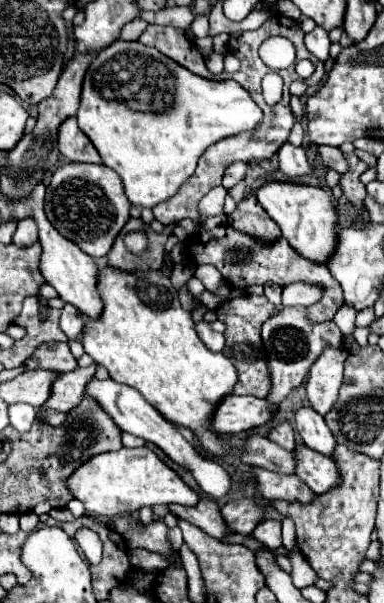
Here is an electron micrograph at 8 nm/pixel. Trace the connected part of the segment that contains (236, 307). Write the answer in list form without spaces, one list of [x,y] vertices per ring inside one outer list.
[[[243,295],[239,299],[231,299],[227,303],[221,303],[217,307],[217,319],[225,323],[225,349],[223,355],[235,365],[239,379],[235,383],[233,393],[235,395],[253,395],[253,397],[265,397],[271,383],[267,375],[267,361],[261,345],[261,325],[275,313],[275,305],[267,301],[267,297],[259,295]]]

